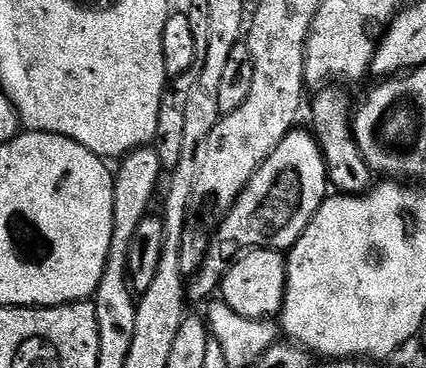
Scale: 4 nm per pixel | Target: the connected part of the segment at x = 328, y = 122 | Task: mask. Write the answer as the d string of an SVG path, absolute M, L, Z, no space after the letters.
M327 87L319 89L313 94L314 102L309 102L308 117L314 120L312 132L318 139L318 145L326 160L326 176L329 184L334 185L339 194L361 195L375 184L375 174L370 172L366 166L366 160L362 157L360 147L354 138L354 127L352 124L352 104L350 97L342 87Z

